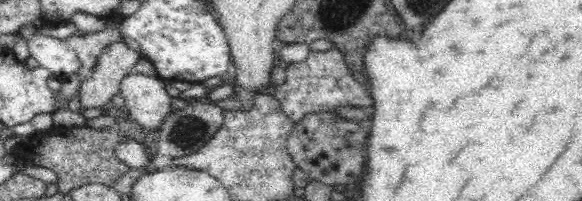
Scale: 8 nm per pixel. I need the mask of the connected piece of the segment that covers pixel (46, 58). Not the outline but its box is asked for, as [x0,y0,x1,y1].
[16,25,81,78]

